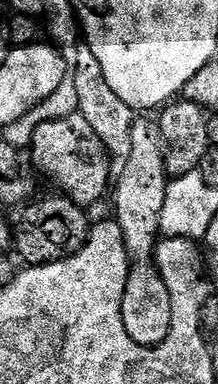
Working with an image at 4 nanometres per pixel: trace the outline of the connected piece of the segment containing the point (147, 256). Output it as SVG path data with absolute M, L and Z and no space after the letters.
M140 116L135 119L130 131L129 160L122 174L115 177L111 198L116 205L114 221L122 228L130 259L126 292L122 296L122 324L140 346L157 346L170 332L172 323L170 292L166 292L166 284L154 261L156 244L161 237L162 204L166 204L170 176L164 167L164 141L160 136L159 125L148 118L151 117Z

